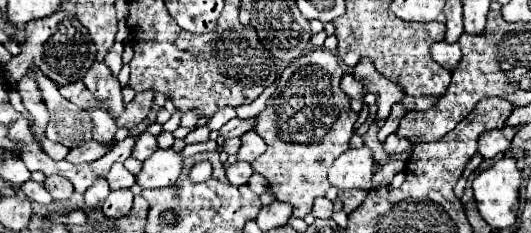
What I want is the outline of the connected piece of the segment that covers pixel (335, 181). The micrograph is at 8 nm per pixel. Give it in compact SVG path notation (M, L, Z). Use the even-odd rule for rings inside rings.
M360 147L360 149L348 149L344 151L330 167L330 173L328 173L328 179L330 183L336 187L336 189L372 189L372 171L374 171L374 157L372 157L372 151L370 147Z

